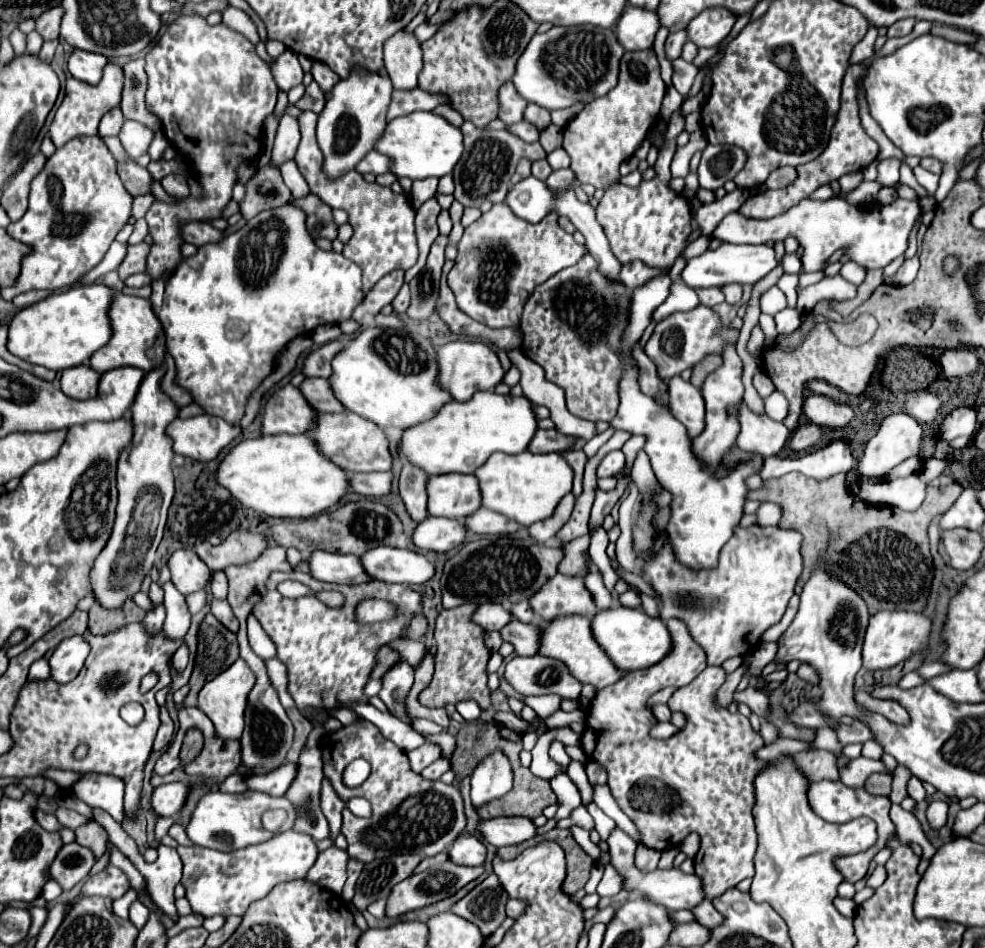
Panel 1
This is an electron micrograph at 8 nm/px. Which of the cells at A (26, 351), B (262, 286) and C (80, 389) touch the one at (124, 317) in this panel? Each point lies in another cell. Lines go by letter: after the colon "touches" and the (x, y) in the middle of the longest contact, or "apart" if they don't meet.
A: touches (109, 328)
B: touches (164, 331)
C: touches (93, 369)

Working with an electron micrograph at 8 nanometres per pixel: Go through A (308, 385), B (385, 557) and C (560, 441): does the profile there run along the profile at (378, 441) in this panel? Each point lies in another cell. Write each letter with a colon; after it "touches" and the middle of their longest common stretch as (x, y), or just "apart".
A: touches (330, 412)
B: apart
C: apart

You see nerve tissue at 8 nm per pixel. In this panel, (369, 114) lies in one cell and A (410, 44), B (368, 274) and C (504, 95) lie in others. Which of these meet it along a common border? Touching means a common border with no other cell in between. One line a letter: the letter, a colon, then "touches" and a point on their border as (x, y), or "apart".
A: touches (391, 82)
B: touches (324, 155)
C: apart

